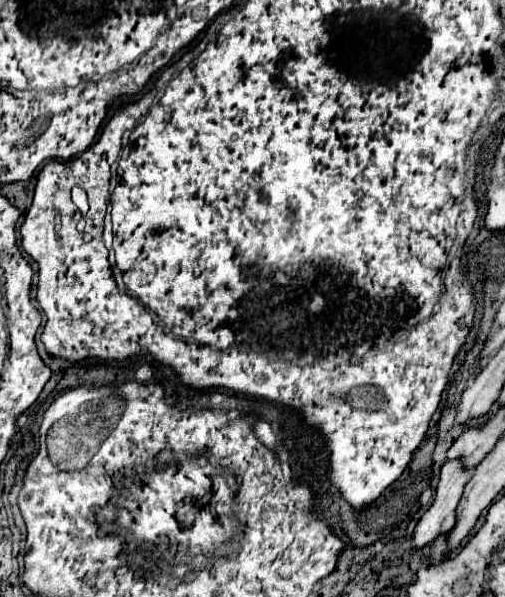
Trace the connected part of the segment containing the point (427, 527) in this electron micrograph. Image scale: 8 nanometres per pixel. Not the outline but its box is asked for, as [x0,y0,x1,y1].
[413,458,473,550]

